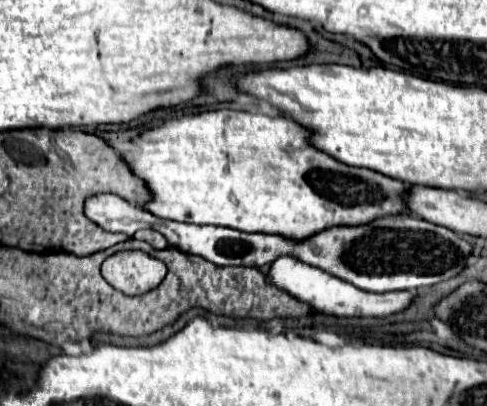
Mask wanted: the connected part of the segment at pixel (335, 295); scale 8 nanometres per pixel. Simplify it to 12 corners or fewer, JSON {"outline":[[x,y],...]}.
{"outline":[[294,256],[268,280],[334,316],[386,318],[412,292],[366,292]]}

